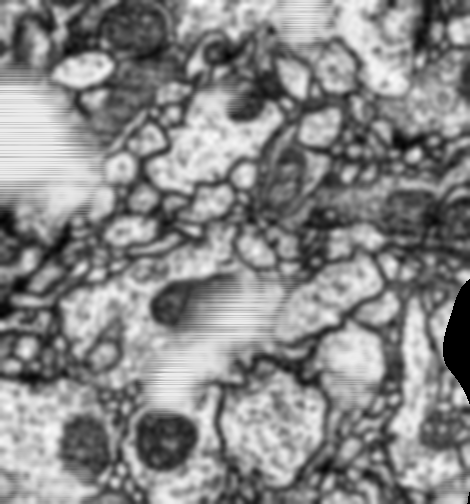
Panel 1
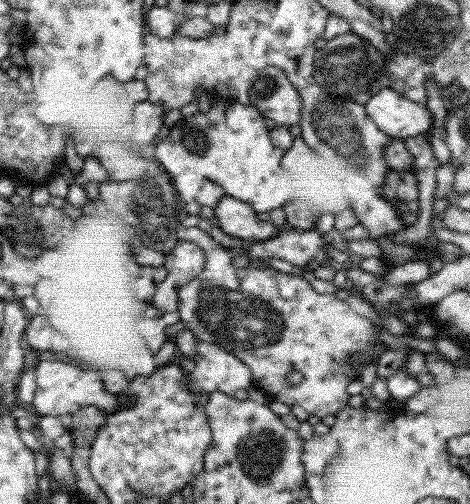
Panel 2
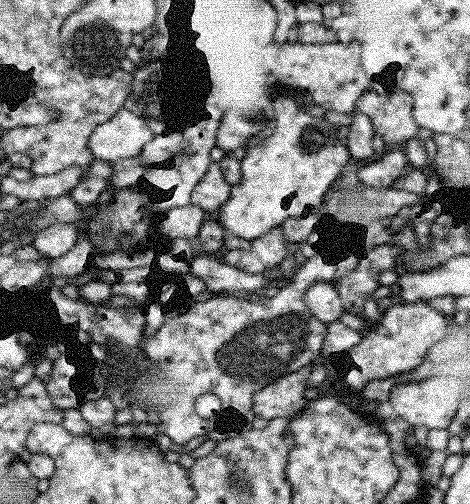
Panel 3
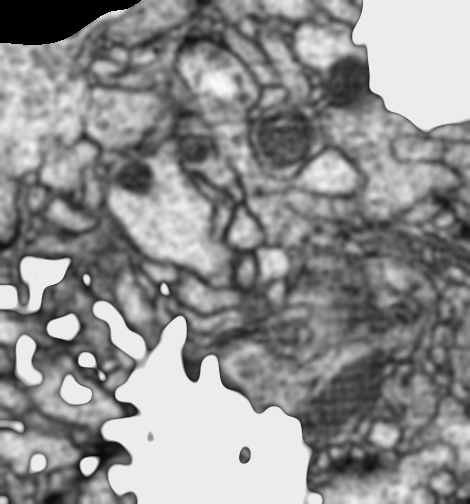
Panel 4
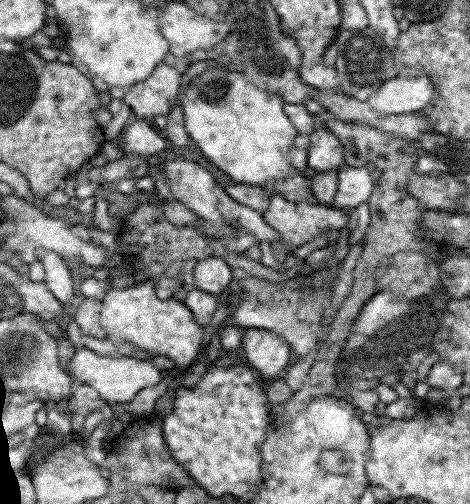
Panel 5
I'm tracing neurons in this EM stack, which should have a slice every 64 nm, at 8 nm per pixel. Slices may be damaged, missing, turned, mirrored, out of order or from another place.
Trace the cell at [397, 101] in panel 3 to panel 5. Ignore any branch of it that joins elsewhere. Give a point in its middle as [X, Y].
[156, 97]

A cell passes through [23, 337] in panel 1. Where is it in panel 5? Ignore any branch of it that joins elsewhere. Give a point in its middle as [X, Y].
[446, 378]

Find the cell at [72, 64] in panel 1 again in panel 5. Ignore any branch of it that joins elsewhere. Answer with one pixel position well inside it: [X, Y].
[395, 96]

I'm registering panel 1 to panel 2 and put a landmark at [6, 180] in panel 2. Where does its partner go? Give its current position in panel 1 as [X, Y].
[433, 156]

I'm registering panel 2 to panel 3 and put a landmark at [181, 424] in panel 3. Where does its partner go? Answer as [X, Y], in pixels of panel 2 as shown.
[318, 397]

